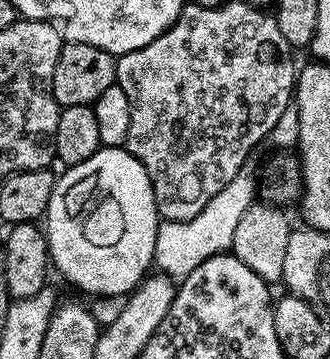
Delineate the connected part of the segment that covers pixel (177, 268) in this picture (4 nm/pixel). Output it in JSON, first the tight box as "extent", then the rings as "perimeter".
{"extent":[154,172,257,279],"perimeter":[[[250,172],[237,174],[209,203],[205,203],[203,210],[191,219],[184,221],[163,221],[157,231],[155,244],[154,268],[158,272],[166,273],[172,279],[182,279],[199,267],[205,259],[217,253],[226,253],[233,243],[233,235],[237,232],[237,222],[241,215],[249,211],[249,207],[257,197],[257,181]]]}

